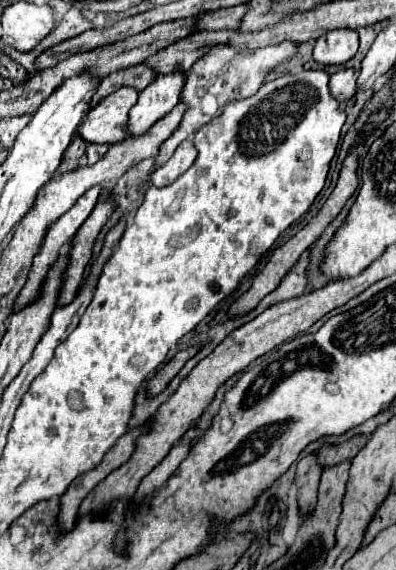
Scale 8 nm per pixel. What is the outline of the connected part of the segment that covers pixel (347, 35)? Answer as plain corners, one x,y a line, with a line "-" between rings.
334,29
318,37
314,59
322,65
344,65
358,51
358,33
354,29

